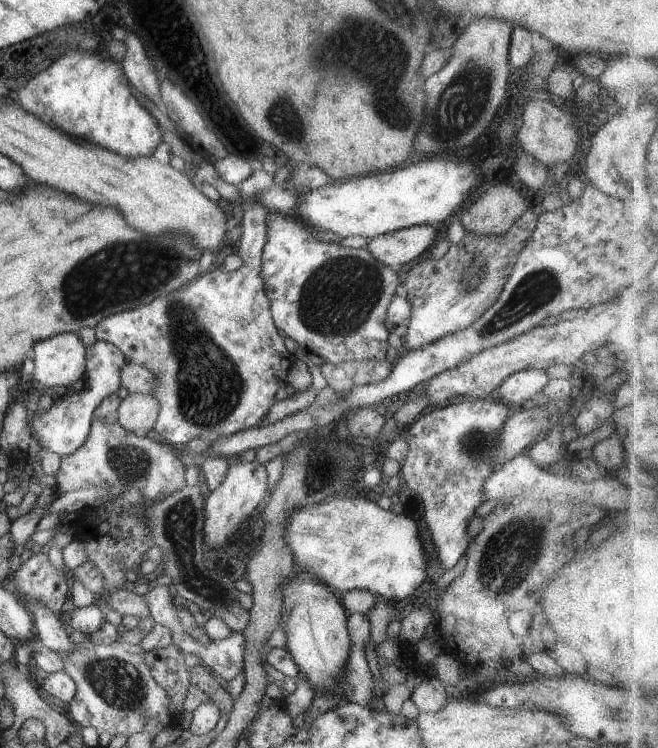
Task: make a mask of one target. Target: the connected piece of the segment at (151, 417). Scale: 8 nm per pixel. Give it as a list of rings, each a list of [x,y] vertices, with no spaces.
[[[129,394],[121,399],[118,422],[128,431],[144,437],[153,434],[159,417],[159,400],[152,395]]]

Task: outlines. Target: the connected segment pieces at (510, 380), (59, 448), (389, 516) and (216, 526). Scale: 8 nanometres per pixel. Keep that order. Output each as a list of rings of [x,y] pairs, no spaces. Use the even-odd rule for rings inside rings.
[[[530,368],[519,370],[502,380],[498,392],[502,400],[508,400],[513,408],[521,409],[522,404],[542,392],[551,378],[543,369]]]
[[[97,340],[86,347],[86,354],[86,368],[82,378],[83,389],[67,392],[63,397],[56,399],[47,410],[36,411],[35,416],[32,414],[32,421],[29,423],[43,451],[54,452],[60,457],[74,454],[84,444],[91,431],[94,411],[107,396],[116,394],[118,388],[122,387],[121,370],[127,360],[118,347]]]
[[[356,493],[344,498],[334,498],[326,504],[322,501],[295,509],[287,521],[285,539],[294,555],[296,566],[318,577],[334,590],[344,592],[360,589],[370,591],[378,598],[384,597],[386,601],[398,602],[403,598],[410,598],[415,592],[423,593],[429,582],[426,577],[428,556],[416,521],[409,516],[382,509],[374,502],[362,500]]]
[[[231,458],[227,475],[206,500],[203,528],[205,546],[210,546],[214,550],[228,548],[227,544],[230,544],[230,540],[238,534],[242,524],[259,511],[258,504],[264,500],[266,490],[268,486],[264,464],[261,465],[256,460],[246,463],[239,458]]]

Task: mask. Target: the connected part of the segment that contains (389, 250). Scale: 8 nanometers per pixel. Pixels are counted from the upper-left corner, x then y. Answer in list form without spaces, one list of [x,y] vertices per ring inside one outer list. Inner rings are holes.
[[[414,225],[374,237],[366,248],[386,266],[408,264],[424,254],[441,231],[437,225]]]

